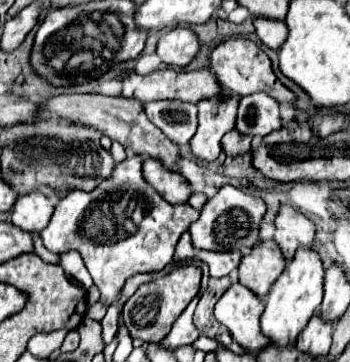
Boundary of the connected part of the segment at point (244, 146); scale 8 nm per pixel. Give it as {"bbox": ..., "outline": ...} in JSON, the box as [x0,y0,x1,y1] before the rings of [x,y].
{"bbox":[223,129,251,157],"outline":[[[235,129],[229,131],[225,137],[223,137],[223,153],[229,155],[229,157],[239,157],[239,155],[245,155],[249,153],[251,149],[251,137],[249,135],[241,135],[237,133]]]}

